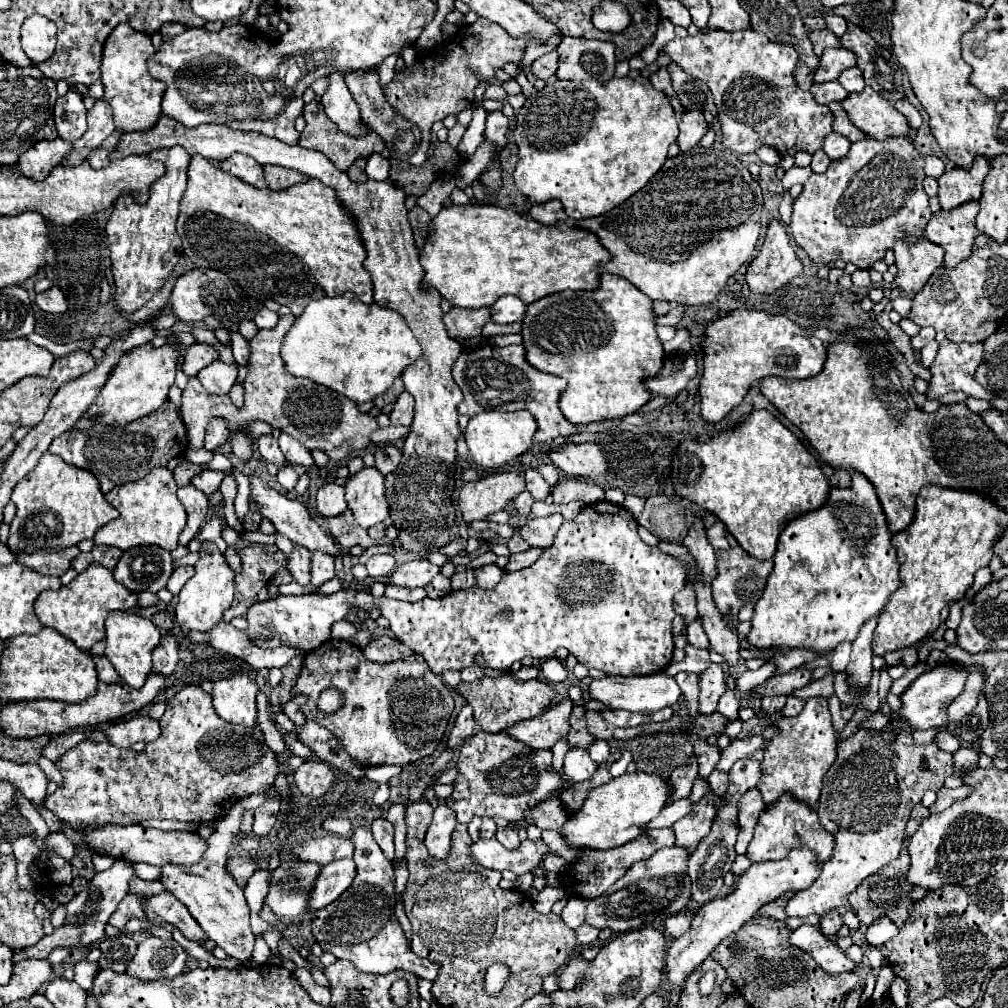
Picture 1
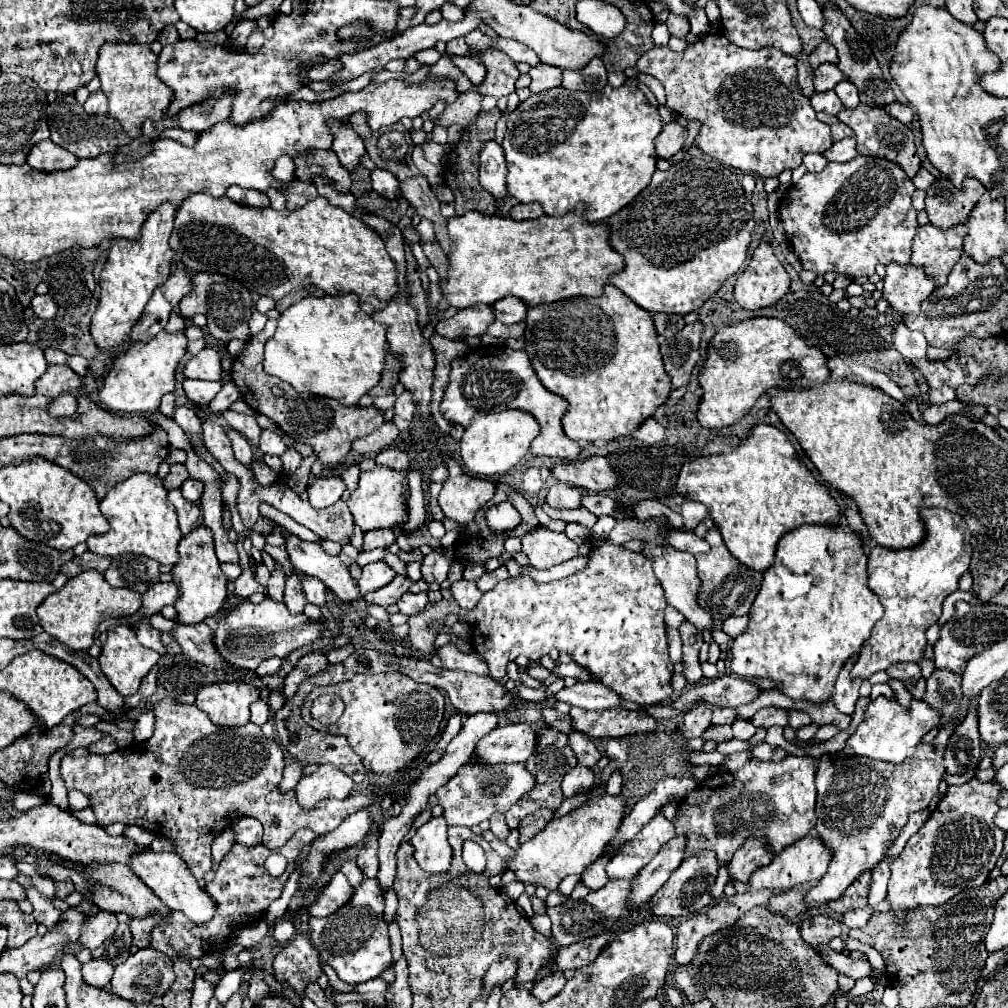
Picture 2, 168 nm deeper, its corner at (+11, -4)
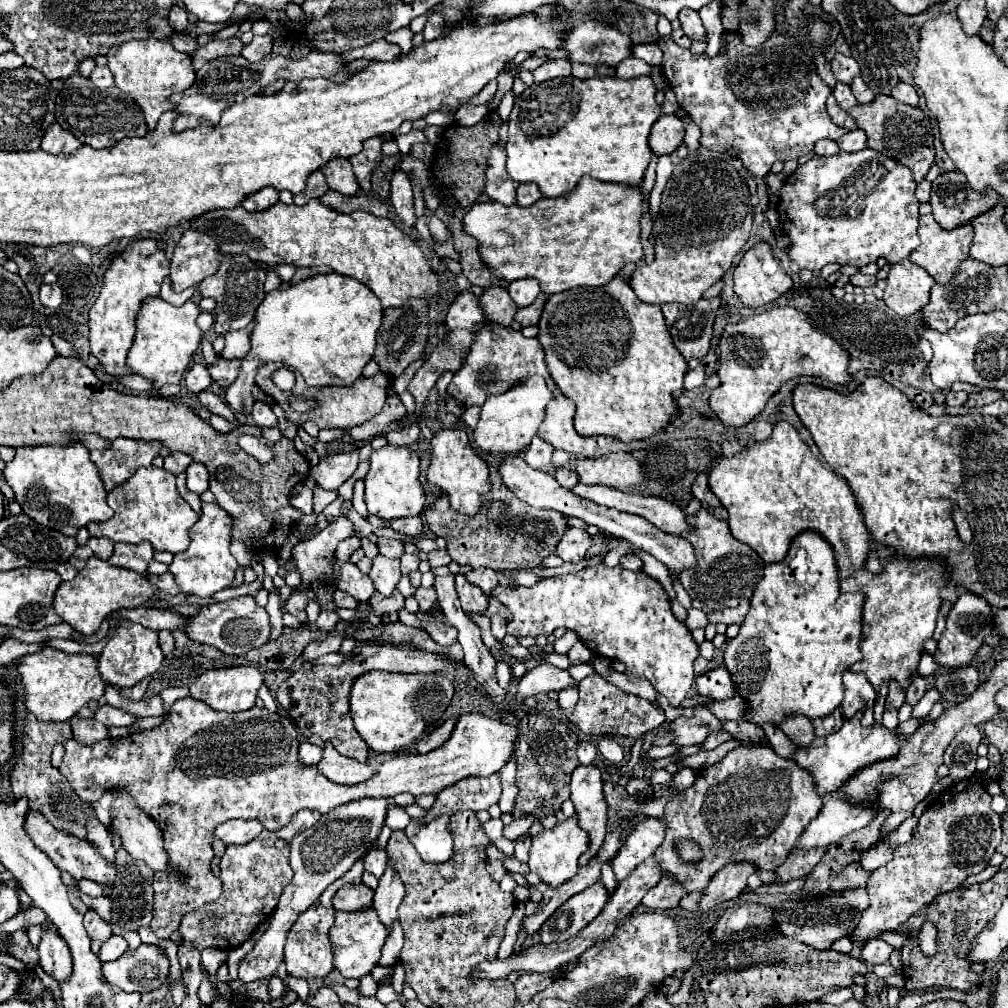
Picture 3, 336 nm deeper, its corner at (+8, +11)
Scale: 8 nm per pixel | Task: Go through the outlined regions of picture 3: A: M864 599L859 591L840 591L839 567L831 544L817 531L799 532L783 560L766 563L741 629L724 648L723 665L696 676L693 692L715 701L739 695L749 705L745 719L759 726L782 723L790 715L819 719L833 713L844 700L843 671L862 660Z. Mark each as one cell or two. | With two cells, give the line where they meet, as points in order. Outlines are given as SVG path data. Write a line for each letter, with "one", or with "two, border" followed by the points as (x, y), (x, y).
A: two, border (723, 664), (730, 674), (736, 694)

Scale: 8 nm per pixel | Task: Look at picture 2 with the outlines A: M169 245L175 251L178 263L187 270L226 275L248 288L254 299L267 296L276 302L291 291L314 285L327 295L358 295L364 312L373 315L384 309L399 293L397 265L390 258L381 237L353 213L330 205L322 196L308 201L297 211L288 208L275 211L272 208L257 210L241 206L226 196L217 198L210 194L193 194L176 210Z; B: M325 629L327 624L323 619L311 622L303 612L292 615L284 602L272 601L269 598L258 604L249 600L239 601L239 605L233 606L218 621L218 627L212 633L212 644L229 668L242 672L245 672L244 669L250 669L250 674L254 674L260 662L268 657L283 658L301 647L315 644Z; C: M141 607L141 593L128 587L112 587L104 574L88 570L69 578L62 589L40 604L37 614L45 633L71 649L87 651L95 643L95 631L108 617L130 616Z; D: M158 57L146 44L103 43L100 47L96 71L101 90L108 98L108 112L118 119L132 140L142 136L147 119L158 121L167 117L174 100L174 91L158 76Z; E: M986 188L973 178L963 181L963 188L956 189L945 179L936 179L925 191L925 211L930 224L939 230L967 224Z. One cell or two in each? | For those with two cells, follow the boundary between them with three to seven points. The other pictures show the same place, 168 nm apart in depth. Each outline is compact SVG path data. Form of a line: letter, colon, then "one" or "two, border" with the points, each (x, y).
A: one
B: one
C: one
D: one
E: one

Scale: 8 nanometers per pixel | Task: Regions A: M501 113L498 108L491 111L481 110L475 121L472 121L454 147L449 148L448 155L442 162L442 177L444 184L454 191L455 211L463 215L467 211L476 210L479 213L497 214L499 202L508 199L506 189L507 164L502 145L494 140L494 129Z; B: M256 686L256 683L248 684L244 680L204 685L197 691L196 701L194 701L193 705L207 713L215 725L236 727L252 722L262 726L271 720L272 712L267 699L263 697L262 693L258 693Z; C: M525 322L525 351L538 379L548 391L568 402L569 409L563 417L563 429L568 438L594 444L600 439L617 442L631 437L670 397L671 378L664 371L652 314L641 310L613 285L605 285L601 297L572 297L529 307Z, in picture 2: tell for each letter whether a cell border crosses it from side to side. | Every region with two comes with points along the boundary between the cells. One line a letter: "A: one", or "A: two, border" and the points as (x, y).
A: two, border (493, 140), (487, 142), (479, 152), (478, 179), (479, 184), (498, 202)
B: two, border (262, 697), (259, 697), (249, 707), (250, 721)
C: one

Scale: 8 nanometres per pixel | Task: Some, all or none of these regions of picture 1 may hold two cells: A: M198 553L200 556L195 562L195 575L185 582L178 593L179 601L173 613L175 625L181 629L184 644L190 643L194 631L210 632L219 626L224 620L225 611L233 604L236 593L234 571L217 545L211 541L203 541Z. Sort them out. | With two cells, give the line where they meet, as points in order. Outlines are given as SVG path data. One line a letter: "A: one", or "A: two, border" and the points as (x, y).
A: one

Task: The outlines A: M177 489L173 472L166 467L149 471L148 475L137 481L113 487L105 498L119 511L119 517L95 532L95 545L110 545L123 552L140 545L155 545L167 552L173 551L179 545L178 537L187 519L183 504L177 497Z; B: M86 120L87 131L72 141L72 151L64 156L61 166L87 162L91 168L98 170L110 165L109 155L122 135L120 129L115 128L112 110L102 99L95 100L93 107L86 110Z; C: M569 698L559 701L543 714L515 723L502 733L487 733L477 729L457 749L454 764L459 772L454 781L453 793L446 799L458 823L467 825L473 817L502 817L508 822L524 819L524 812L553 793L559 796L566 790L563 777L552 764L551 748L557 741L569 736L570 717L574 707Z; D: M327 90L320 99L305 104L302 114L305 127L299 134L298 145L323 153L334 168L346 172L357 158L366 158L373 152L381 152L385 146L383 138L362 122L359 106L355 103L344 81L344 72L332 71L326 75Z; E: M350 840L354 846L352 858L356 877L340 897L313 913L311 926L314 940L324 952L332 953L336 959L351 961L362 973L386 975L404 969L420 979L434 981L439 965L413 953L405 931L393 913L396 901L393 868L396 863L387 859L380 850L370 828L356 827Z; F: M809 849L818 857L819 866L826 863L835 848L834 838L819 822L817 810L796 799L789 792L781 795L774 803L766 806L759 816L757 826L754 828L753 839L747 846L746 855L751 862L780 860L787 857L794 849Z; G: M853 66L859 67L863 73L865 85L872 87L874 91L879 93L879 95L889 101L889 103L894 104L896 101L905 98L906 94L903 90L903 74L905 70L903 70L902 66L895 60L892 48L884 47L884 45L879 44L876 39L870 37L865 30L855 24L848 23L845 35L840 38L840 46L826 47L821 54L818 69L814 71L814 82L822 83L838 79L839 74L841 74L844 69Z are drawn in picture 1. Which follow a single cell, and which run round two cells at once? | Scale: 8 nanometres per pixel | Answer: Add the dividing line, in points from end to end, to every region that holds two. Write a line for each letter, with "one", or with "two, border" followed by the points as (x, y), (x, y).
A: one
B: two, border (116, 129), (99, 144), (84, 161)
C: two, border (506, 732), (529, 746), (550, 748)
D: two, border (319, 99), (324, 112), (344, 133), (358, 136), (362, 135), (367, 128)
E: one
F: one
G: two, border (840, 46), (842, 45), (852, 52), (856, 65)

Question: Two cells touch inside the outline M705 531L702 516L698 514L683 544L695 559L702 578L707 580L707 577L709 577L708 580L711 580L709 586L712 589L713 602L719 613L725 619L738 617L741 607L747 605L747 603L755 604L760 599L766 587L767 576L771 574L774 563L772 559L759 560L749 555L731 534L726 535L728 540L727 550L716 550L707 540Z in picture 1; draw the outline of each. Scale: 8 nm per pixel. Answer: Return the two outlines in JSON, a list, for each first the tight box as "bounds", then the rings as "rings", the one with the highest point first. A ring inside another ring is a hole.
[{"bounds":[683,514,717,580],"rings":[[[698,514],[683,544],[689,549],[691,556],[695,559],[702,578],[707,580],[707,577],[709,577],[708,580],[711,580],[717,578],[717,556],[716,549],[707,540],[705,531],[702,516]]]},{"bounds":[709,534,773,619],"rings":[[[727,534],[727,550],[716,550],[717,578],[711,579],[709,586],[712,589],[712,598],[719,613],[725,619],[738,617],[741,607],[747,603],[756,603],[766,587],[767,576],[773,570],[772,559],[759,560],[749,555],[731,534]]]}]

